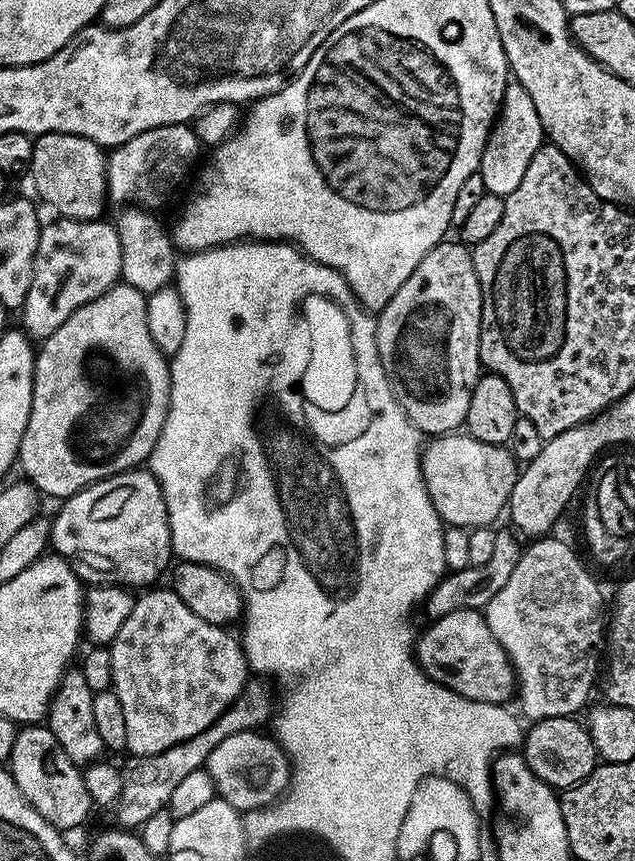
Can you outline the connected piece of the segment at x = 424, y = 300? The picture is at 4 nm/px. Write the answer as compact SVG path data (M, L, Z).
M441 242L435 244L430 250L430 254L426 254L426 258L422 258L422 262L418 262L418 266L410 274L410 278L406 278L406 282L402 282L402 286L398 286L398 294L394 294L394 298L390 298L390 302L386 302L386 306L375 317L376 321L376 345L378 346L378 354L380 361L384 367L384 373L388 379L388 384L392 387L392 393L396 395L396 400L400 404L400 409L408 415L410 422L422 434L435 438L445 434L452 434L457 431L456 428L465 423L468 419L468 411L470 410L470 394L474 390L474 386L480 381L482 375L482 365L480 362L480 323L482 322L482 286L478 282L478 274L474 270L474 262L469 245L463 242L455 242L456 244L448 244L449 242Z

